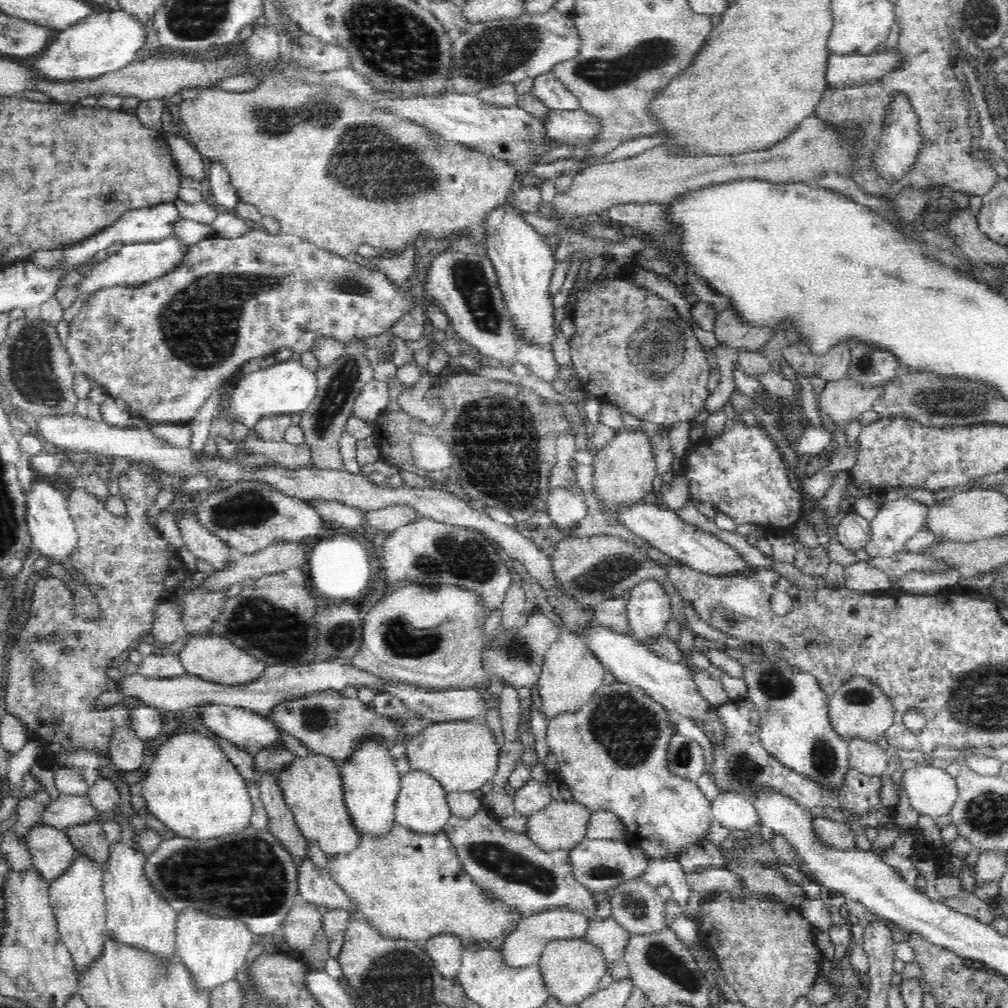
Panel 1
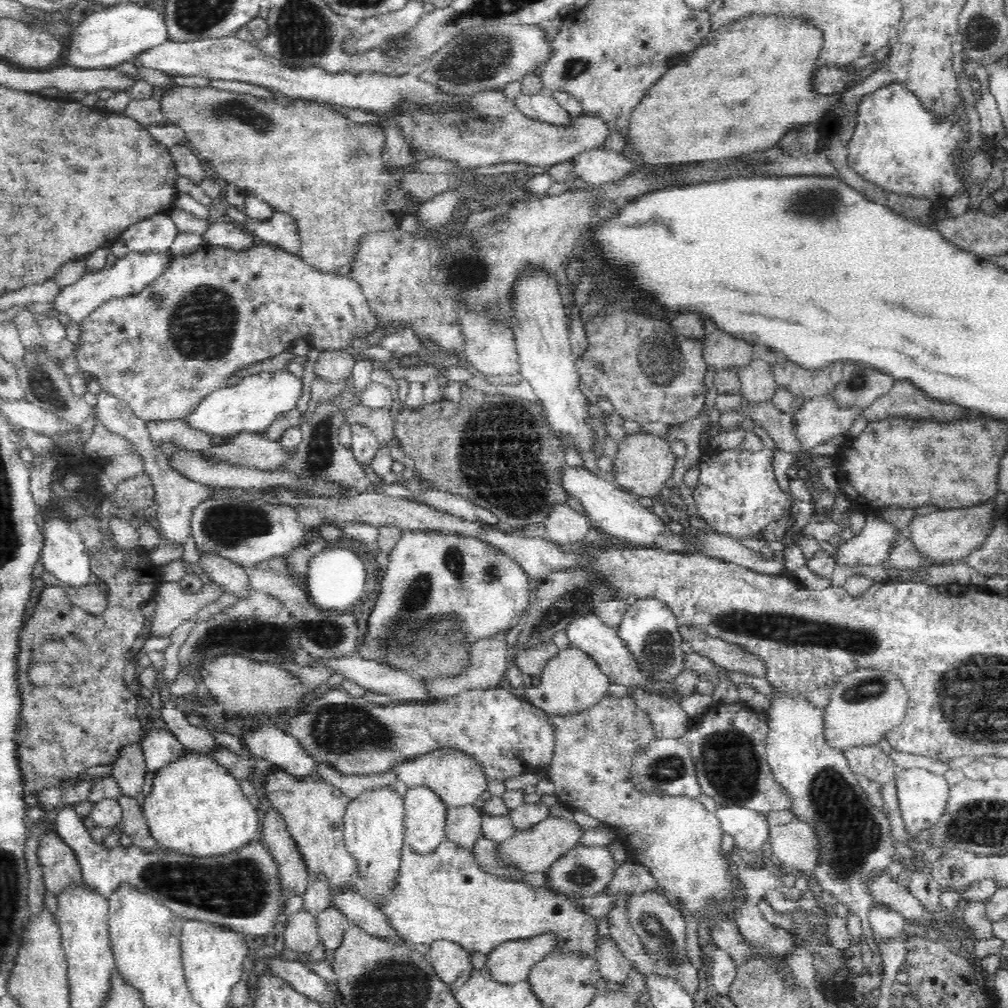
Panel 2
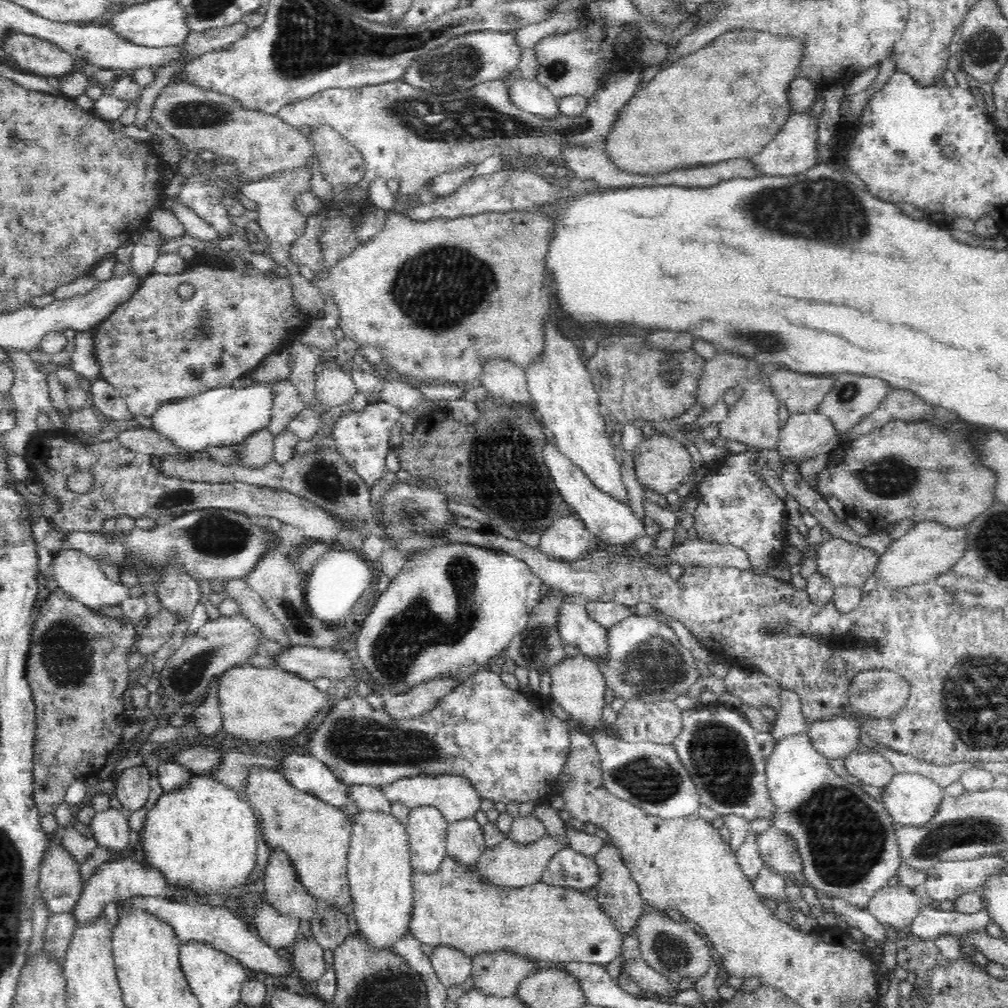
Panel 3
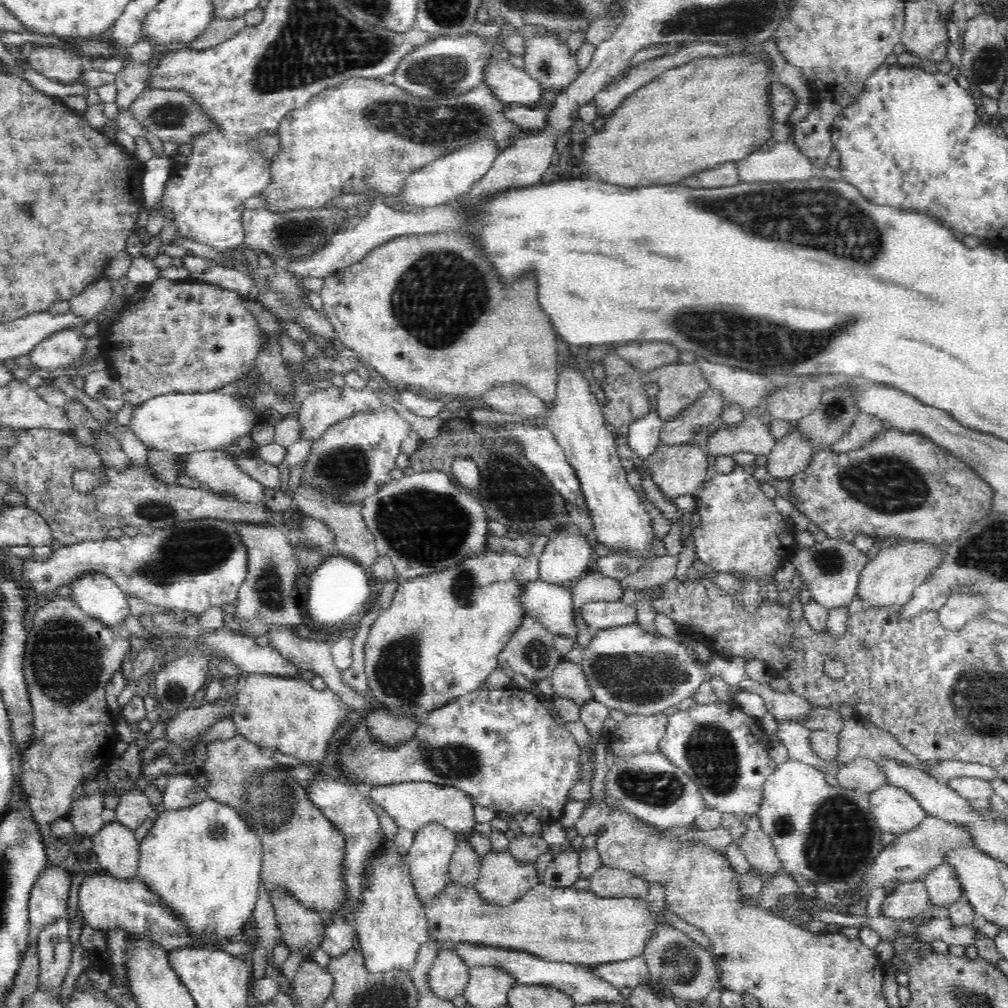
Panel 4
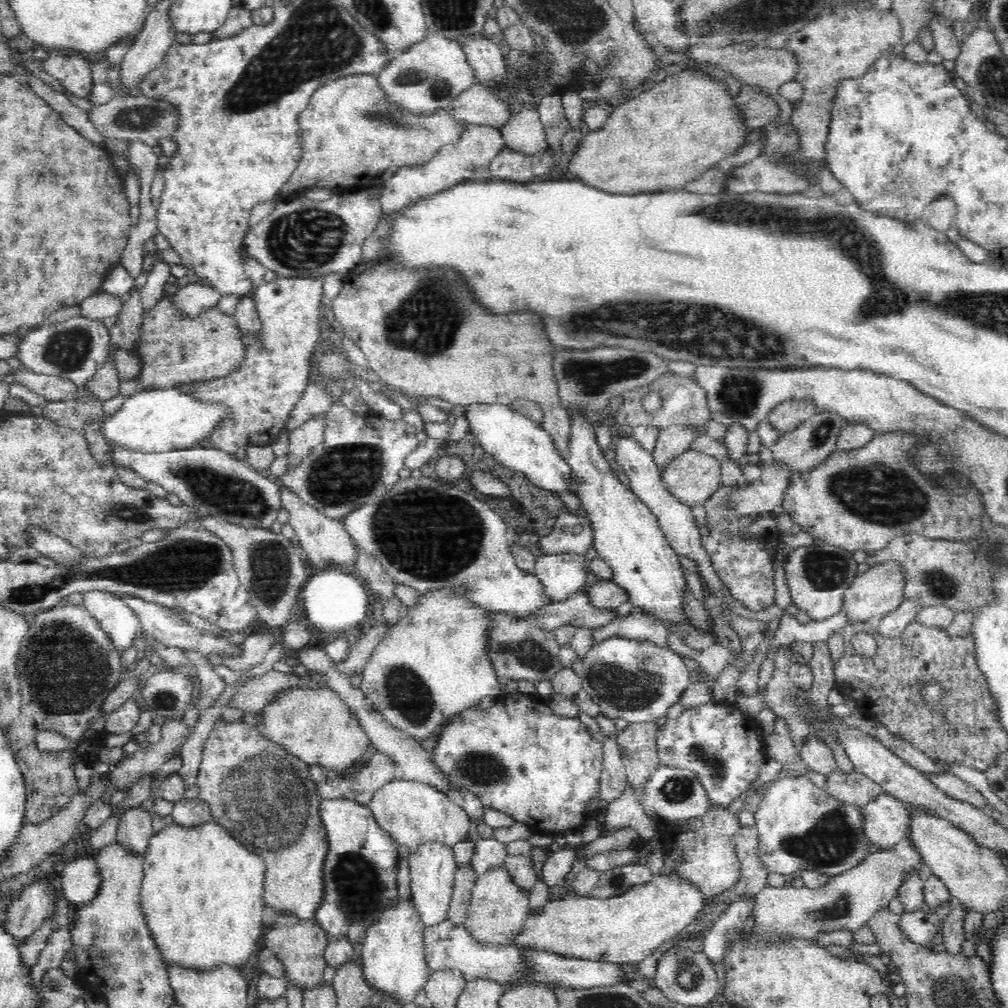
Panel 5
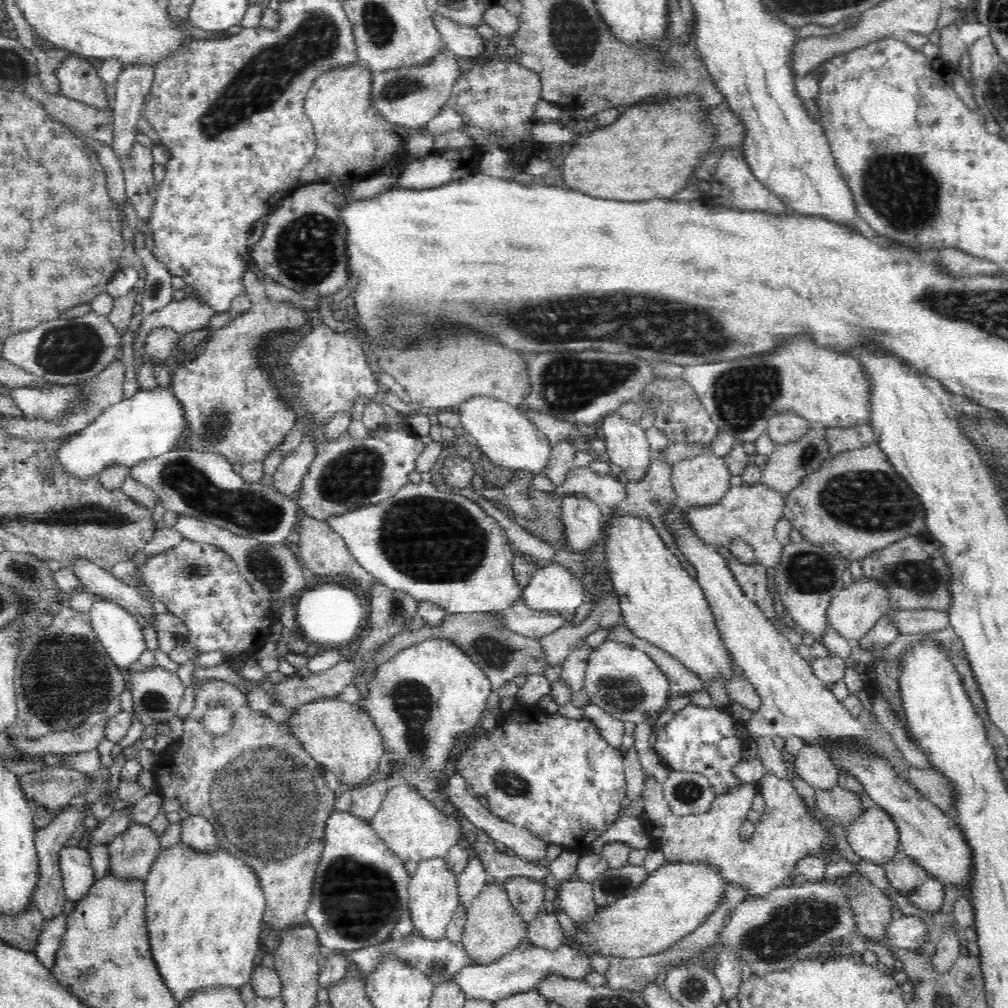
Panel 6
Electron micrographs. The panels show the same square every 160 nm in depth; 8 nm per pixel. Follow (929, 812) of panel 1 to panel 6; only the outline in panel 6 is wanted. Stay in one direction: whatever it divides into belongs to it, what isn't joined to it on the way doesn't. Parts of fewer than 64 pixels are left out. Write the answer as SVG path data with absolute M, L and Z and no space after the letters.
M878 806L864 810L848 825L846 840L856 855L878 866L890 862L900 849L896 823Z

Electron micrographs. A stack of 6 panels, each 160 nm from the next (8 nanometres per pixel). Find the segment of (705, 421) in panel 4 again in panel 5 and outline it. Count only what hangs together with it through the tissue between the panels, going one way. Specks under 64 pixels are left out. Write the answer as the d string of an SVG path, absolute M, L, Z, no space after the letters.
M682 423L682 424L671 424L668 426L660 427L659 428L659 437L656 442L654 451L652 452L653 459L654 459L654 461L656 461L656 464L658 465L658 469L660 469L660 474L661 474L661 470L663 469L663 466L666 466L666 463L670 462L670 459L676 458L679 454L682 454L683 452L686 452L688 449L690 449L692 442L694 442L694 440L696 440L696 438L698 438L698 436L702 436L702 434L704 434L705 432L706 432L706 427L704 425L686 425L686 424Z

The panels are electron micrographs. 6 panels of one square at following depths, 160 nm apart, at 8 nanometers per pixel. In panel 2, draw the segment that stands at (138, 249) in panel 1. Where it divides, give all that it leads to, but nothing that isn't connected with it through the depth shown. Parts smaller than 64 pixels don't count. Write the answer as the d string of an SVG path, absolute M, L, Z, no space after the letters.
M169 250L129 251L124 258L117 259L113 266L105 266L93 273L86 272L76 282L62 287L52 303L52 313L66 313L70 320L79 324L106 299L138 294L144 287L158 280L168 269L173 257Z

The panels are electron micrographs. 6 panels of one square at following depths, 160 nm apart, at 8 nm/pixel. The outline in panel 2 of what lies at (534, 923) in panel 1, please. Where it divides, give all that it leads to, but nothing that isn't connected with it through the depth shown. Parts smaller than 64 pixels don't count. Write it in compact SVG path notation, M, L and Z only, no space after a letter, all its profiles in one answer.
M554 931L525 939L507 940L487 954L486 965L492 977L500 982L526 980L532 967L556 949L556 942L558 939Z

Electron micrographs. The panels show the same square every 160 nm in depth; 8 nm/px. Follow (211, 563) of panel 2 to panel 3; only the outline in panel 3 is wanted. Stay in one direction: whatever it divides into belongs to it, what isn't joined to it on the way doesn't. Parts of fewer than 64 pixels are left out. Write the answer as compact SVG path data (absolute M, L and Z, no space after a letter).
M230 578L230 580L226 580L222 584L226 596L238 603L240 612L251 622L256 623L265 632L265 637L268 640L290 648L288 635L284 633L282 625L274 619L273 613L265 604L262 596L254 590L245 578Z

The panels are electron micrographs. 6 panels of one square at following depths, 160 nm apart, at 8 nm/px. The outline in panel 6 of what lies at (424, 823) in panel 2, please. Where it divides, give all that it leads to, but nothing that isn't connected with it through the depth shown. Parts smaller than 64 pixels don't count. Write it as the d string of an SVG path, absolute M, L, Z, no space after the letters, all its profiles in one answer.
M445 858L426 859L417 865L409 884L409 911L413 932L425 939L437 941L445 937L452 915L457 911L457 874L452 872Z

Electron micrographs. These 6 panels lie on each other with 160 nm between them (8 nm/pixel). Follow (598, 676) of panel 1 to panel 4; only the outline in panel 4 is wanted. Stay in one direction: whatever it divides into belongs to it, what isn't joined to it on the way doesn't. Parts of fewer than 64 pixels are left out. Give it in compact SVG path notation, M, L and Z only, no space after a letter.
M560 660L549 679L556 696L572 700L580 709L595 702L594 689L588 683L582 663Z

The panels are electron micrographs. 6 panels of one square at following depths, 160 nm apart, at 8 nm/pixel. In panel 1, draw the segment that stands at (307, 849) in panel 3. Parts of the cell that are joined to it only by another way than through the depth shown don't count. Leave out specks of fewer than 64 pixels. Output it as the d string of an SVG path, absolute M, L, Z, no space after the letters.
M310 754L296 757L281 773L280 786L284 799L296 817L296 822L308 842L318 841L326 856L348 854L361 837L358 825L350 817L344 800L340 763L330 755Z

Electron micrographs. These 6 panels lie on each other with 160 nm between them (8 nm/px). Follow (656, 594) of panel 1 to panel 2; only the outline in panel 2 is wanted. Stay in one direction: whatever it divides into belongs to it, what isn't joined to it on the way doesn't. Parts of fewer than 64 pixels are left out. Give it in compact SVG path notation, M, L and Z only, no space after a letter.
M644 598L628 606L617 630L646 671L650 671L660 681L669 681L675 680L683 671L684 653L681 649L682 641L678 625L677 616L666 602L658 598Z

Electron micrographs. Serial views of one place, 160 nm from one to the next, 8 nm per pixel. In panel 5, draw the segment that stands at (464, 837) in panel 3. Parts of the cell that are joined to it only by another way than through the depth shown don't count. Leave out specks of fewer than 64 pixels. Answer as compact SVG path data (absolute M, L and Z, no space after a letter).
M472 863L457 865L453 875L452 894L447 919L452 923L456 923L456 925L464 924L471 894L479 876L474 871Z

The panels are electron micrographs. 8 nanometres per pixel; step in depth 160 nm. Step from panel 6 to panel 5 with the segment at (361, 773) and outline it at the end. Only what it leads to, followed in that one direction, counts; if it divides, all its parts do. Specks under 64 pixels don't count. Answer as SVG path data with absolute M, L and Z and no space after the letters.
M324 686L286 687L262 707L255 730L259 736L275 742L279 748L309 766L324 766L336 774L358 766L372 750L366 731L358 725L341 698Z

